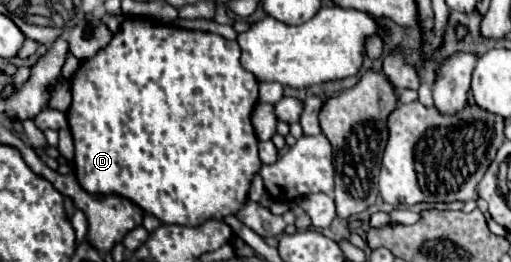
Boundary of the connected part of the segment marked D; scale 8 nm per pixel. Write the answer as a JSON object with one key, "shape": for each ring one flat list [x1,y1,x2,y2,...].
{"shape":[[128,18,120,32,114,34,110,44,100,50,94,58,84,60,76,74,72,76,72,106,68,110,68,124,74,136,74,170,82,184,82,188,90,194,118,194,134,204,138,204,146,214,154,214,164,224,182,224,182,226,200,226,206,220,220,220,228,214,236,214,248,196,250,182,254,174,260,170,262,162,258,158,258,140,254,136,250,114,258,98,258,80,254,74,246,72,240,64,240,50,234,40,226,40,218,34,182,30,176,26,156,24,152,20]]}

